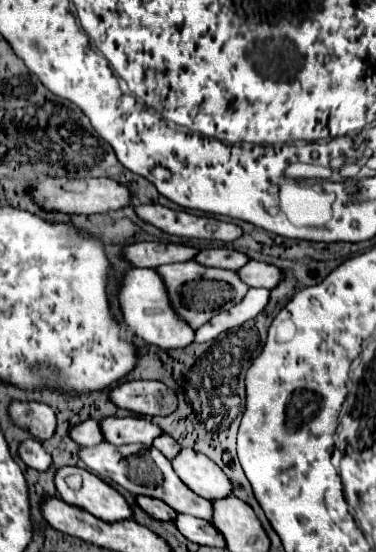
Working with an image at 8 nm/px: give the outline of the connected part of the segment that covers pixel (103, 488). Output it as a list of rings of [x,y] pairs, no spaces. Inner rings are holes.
[[[62,467],[54,475],[54,483],[56,483],[58,495],[64,501],[90,511],[94,517],[100,517],[110,523],[132,517],[132,511],[130,511],[128,503],[124,501],[124,497],[114,487],[110,487],[108,483],[104,483],[100,477],[92,475],[86,469]],[[72,475],[82,477],[82,483],[78,489],[72,489],[68,485],[68,477],[72,477]]]

